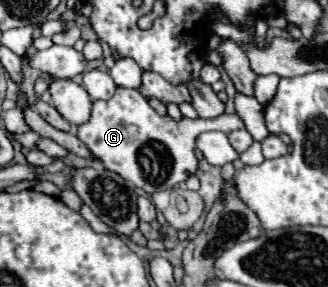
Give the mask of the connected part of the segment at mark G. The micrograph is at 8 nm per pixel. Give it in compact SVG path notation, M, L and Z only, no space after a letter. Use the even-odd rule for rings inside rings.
M117 88L113 98L93 102L91 118L77 128L77 136L93 152L93 156L101 160L107 170L117 172L133 186L145 190L147 194L153 194L155 190L169 190L195 174L195 140L207 128L237 130L245 128L245 124L237 114L221 114L211 120L185 116L181 120L173 120L167 114L157 114L139 90Z

